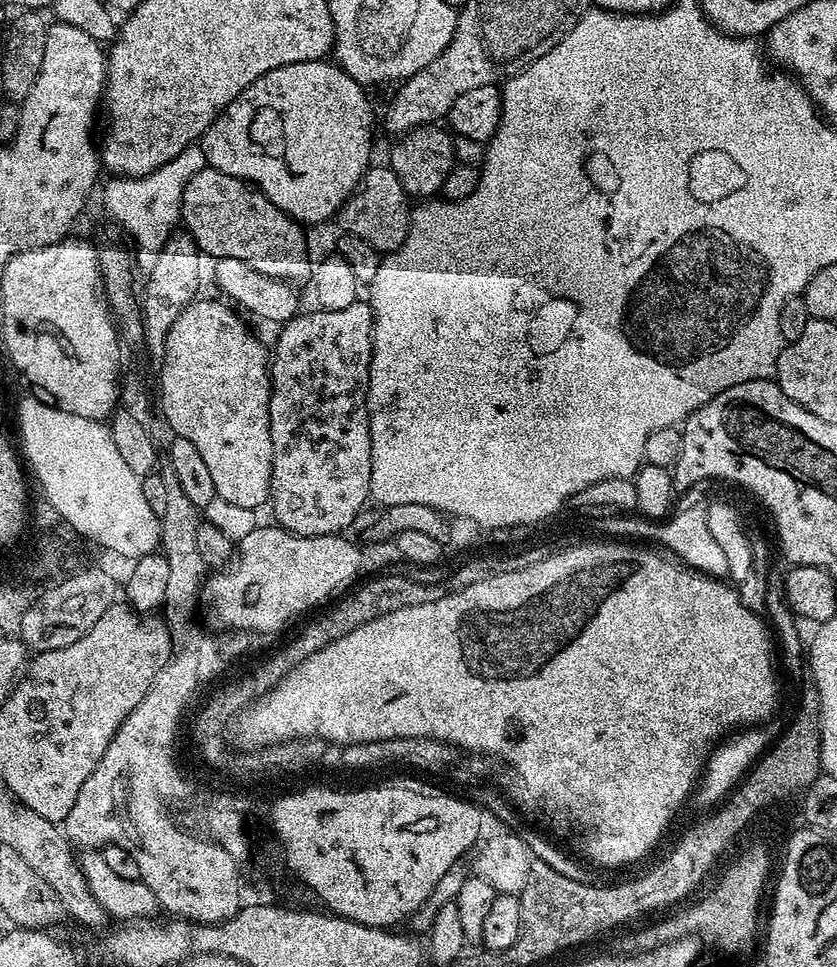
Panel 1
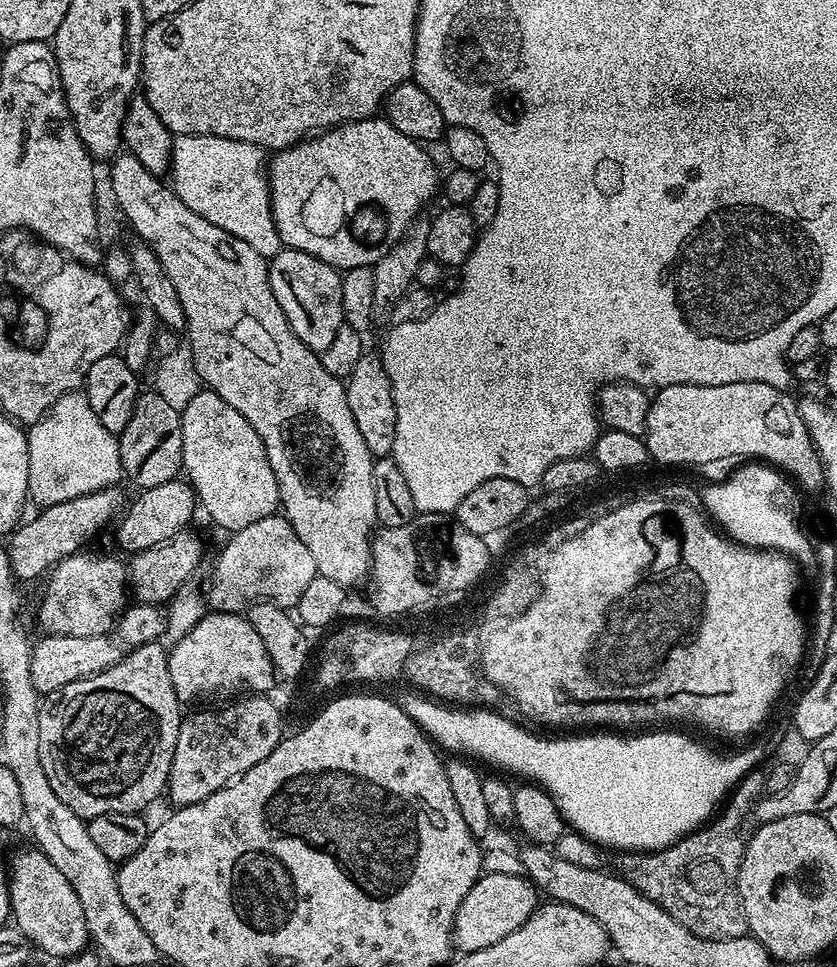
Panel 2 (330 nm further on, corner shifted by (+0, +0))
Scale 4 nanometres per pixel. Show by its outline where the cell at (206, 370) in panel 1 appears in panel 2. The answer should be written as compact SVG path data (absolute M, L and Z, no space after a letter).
M198 391L180 412L180 420L183 475L192 485L202 512L218 527L231 534L273 515L281 507L278 482L274 470L270 470L262 438L230 402L222 402L213 392Z

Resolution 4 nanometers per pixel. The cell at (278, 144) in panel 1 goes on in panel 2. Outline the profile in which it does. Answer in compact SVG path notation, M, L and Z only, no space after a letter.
M374 115L369 116L367 120L352 120L349 124L338 124L335 128L329 128L311 138L305 138L290 148L279 149L273 155L276 157L273 160L271 157L267 161L266 175L268 178L268 202L272 206L272 217L276 223L276 233L280 235L281 245L294 250L302 250L337 270L375 266L404 237L409 226L419 217L416 215L423 210L424 204L431 202L435 192L437 195L436 164L434 161L428 160L427 154L420 148L423 147L417 141L406 138L406 134L401 134L399 130L394 130L394 126L386 118Z

